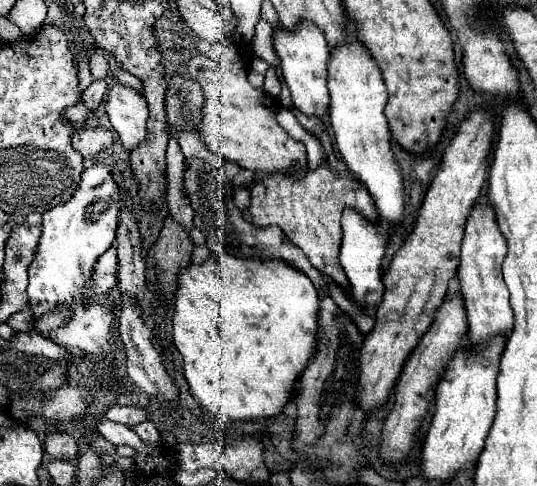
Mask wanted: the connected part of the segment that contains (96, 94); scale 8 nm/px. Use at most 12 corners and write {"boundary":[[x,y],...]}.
{"boundary":[[94,79],[84,91],[90,111],[102,103],[108,85],[104,79]]}

